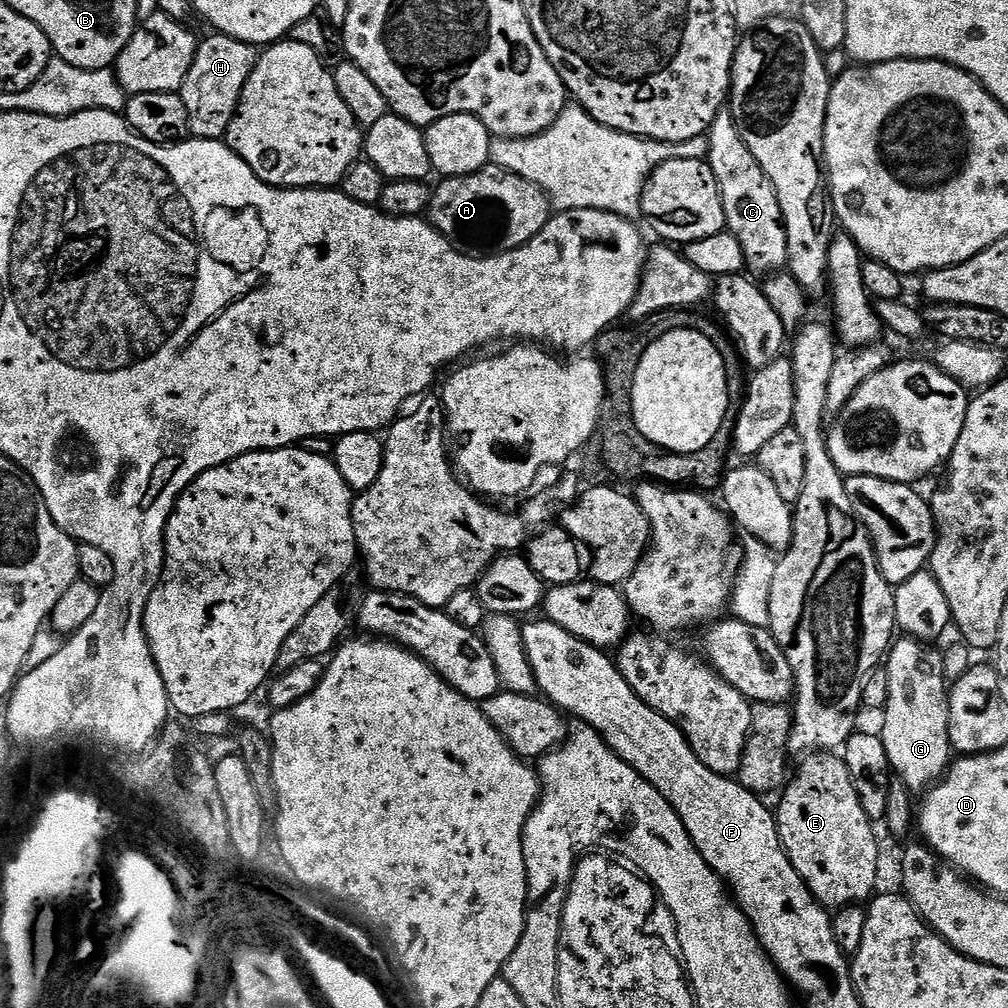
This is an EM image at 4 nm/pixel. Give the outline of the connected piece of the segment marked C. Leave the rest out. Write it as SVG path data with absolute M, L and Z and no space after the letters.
M731 111L719 112L706 135L708 137L706 159L710 170L714 170L714 178L722 194L724 226L727 232L738 238L747 271L757 272L752 274L760 278L781 271L788 262L788 239L784 229L782 206L778 206L778 194L766 170L762 170L758 158L750 154L750 146L742 142L742 134L738 134L738 126Z

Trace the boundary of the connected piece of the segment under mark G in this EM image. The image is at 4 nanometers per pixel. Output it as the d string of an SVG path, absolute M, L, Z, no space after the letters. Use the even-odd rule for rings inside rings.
M900 638L891 645L886 653L890 698L882 713L884 729L879 729L878 735L886 746L886 758L890 758L890 766L895 779L903 782L905 788L913 794L920 794L931 788L947 773L954 760L952 743L948 734L948 690L950 684L947 679L944 681L944 660L932 648L935 647L928 642Z

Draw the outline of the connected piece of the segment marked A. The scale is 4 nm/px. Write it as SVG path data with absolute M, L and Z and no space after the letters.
M489 166L478 170L474 174L469 176L450 176L439 181L440 185L435 185L432 197L428 203L428 210L426 213L426 219L433 228L437 228L440 233L449 238L454 238L454 243L461 252L467 252L470 256L477 258L482 256L501 256L506 254L510 250L514 250L518 246L526 246L526 242L530 242L530 238L534 238L543 228L548 225L550 217L553 215L554 209L551 204L548 203L548 195L546 195L541 188L534 187L530 182L523 180L521 176L516 176L513 172L507 172L505 168L497 168L495 166Z

